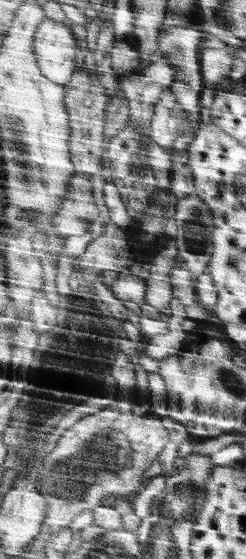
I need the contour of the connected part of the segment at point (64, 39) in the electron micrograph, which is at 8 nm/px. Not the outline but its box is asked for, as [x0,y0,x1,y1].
[35,18,83,85]

